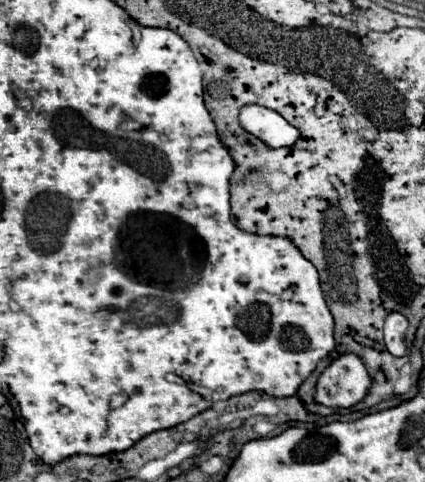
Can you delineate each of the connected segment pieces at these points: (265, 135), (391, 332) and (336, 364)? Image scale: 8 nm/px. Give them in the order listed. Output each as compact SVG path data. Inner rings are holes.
M249 104L241 108L239 114L241 126L255 134L269 148L278 149L281 146L293 146L299 140L299 130L285 122L285 118L265 106Z
M391 312L385 318L385 344L393 356L405 356L407 354L407 348L405 348L407 326L409 326L409 322L401 312Z
M343 354L321 372L315 402L331 408L351 408L365 398L370 382L363 362L355 354Z

